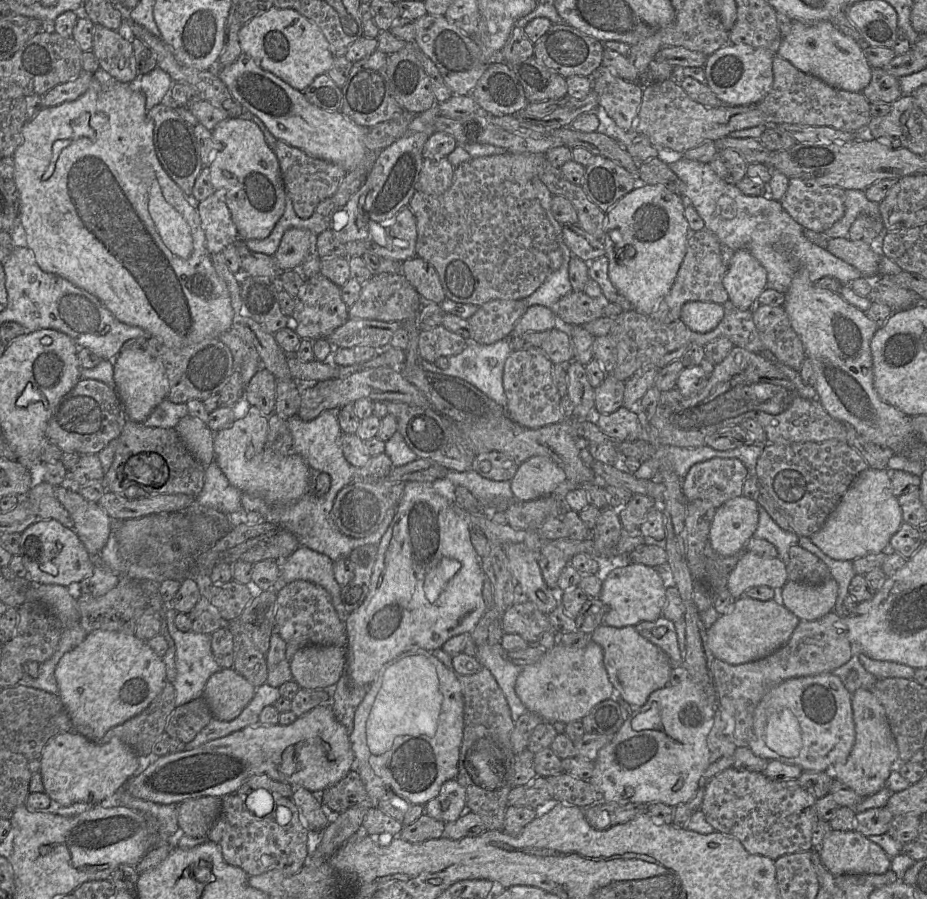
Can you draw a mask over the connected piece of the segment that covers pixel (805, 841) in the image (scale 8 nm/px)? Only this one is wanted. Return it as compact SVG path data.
M732 766L706 783L700 811L716 831L738 839L750 854L775 861L785 854L813 849L813 828L819 821L816 802L797 780L772 781L762 772L739 771Z

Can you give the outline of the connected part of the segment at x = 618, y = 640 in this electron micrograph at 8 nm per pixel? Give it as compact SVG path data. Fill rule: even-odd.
M601 624L590 634L590 639L603 649L603 663L616 695L633 707L643 706L651 693L669 684L672 666L668 656L639 635L634 626L615 628Z

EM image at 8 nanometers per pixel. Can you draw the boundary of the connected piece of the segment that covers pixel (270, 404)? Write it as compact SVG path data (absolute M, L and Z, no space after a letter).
M261 369L251 378L249 384L245 387L244 396L246 401L251 405L257 407L260 412L268 417L275 410L276 402L276 378L267 369Z

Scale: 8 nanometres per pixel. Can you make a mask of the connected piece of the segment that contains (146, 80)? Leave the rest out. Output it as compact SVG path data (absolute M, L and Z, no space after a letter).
M158 66L148 74L137 76L129 86L133 90L140 90L146 97L146 109L151 110L154 106L170 99L170 89L175 83L170 75Z

